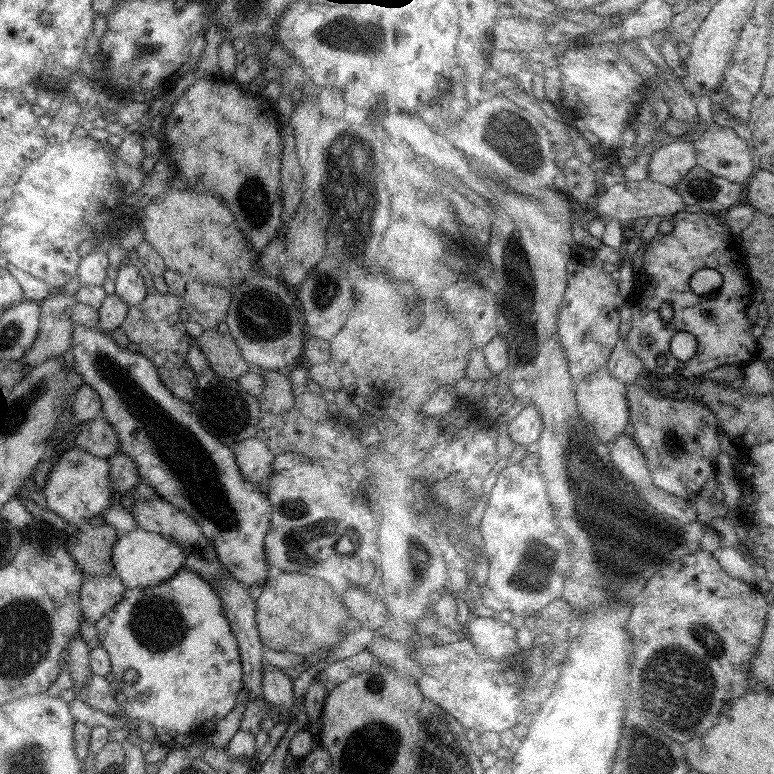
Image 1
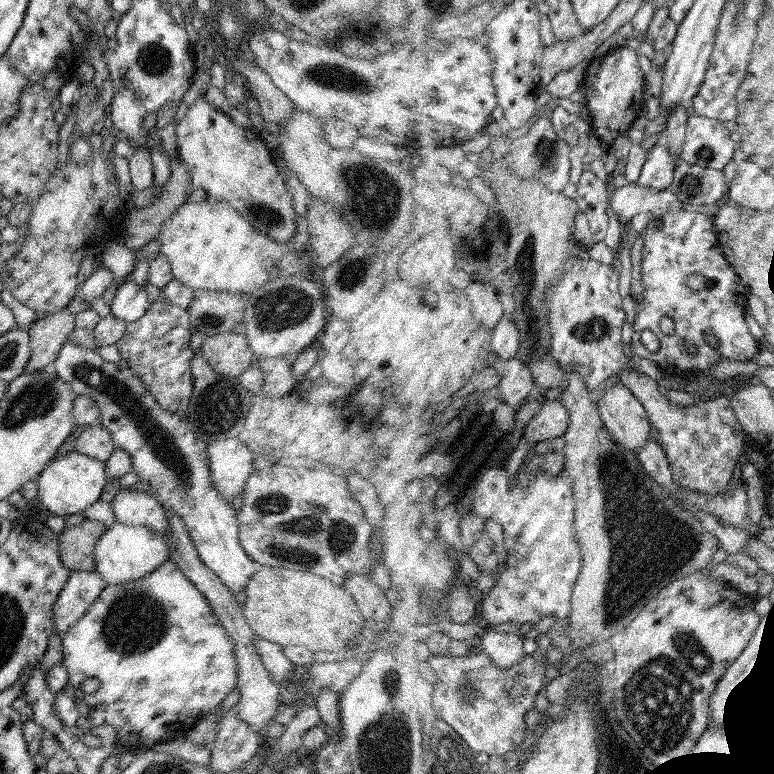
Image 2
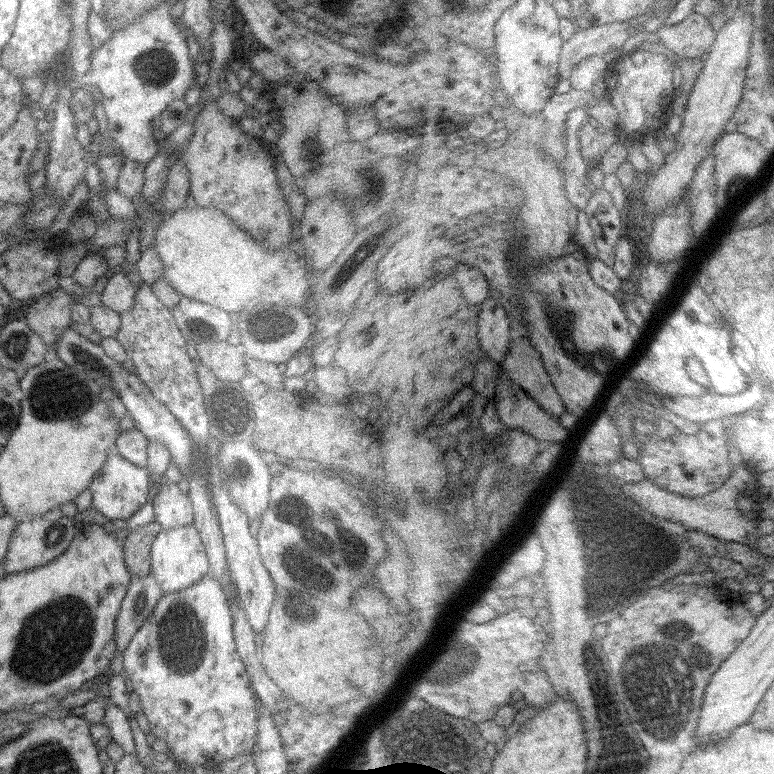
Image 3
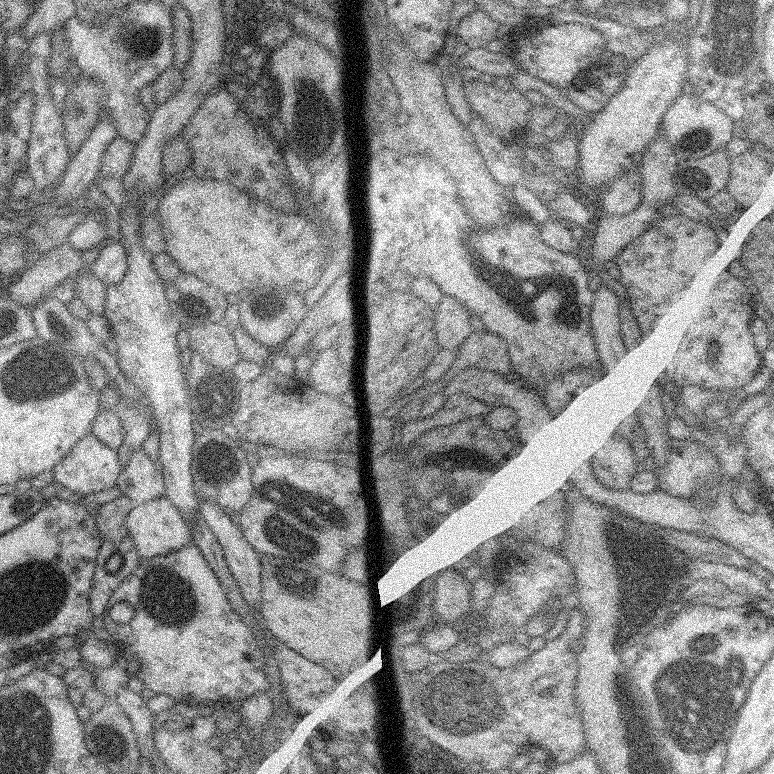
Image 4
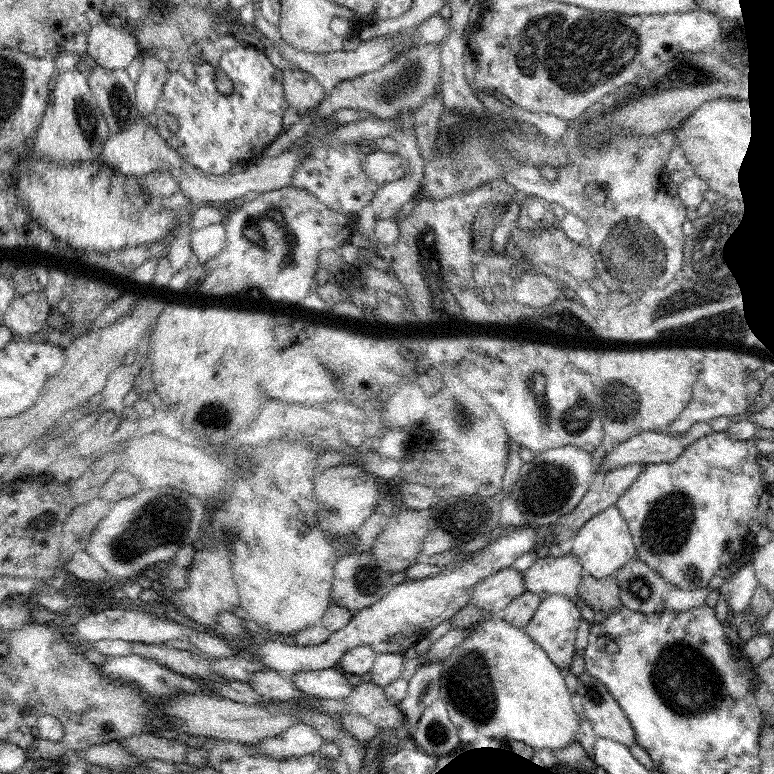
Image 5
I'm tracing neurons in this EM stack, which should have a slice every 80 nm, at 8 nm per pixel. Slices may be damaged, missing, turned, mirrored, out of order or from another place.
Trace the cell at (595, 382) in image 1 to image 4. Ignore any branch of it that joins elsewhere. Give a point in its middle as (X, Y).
(615, 463)

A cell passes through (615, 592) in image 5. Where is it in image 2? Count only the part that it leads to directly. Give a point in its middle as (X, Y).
(76, 545)

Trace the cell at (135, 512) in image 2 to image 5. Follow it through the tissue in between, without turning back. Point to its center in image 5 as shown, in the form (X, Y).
(562, 575)

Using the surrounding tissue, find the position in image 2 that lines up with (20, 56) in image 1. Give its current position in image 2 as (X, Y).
(46, 49)

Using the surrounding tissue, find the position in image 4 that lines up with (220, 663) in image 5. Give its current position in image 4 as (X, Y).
(149, 122)

